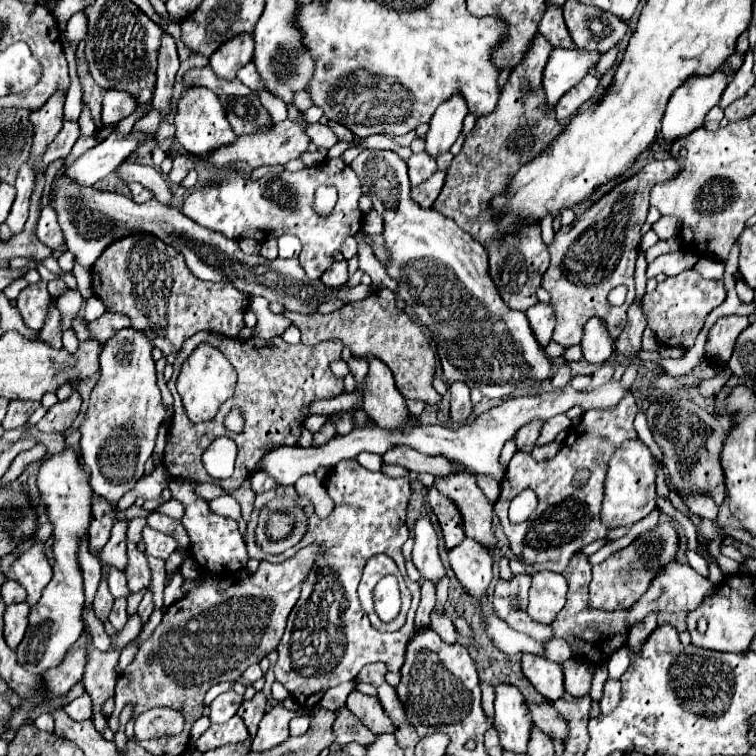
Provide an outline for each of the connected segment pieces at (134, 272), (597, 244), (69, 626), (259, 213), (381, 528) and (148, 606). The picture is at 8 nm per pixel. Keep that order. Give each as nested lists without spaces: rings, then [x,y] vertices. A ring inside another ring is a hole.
[[[136,233],[136,237],[128,235],[128,237],[124,237],[124,241],[112,243],[112,245],[100,255],[100,261],[96,261],[96,267],[92,267],[92,289],[94,289],[94,295],[102,299],[102,303],[106,305],[108,311],[116,311],[116,313],[128,315],[128,317],[132,319],[132,327],[136,327],[138,331],[142,331],[142,333],[150,339],[152,347],[158,347],[164,355],[176,353],[176,351],[182,347],[182,343],[184,343],[188,337],[192,337],[194,333],[198,333],[198,331],[216,331],[216,333],[224,333],[224,335],[228,335],[228,337],[236,337],[236,335],[244,329],[244,313],[246,313],[246,309],[248,309],[248,305],[250,305],[250,295],[238,291],[232,283],[206,283],[206,281],[200,281],[200,279],[186,267],[184,257],[182,257],[180,251],[172,249],[170,245],[164,245],[158,237],[148,237],[146,233]]]
[[[678,159],[652,161],[632,179],[614,187],[598,203],[594,203],[582,217],[574,221],[572,227],[556,233],[550,245],[550,267],[542,277],[542,287],[552,297],[552,307],[556,315],[556,329],[552,339],[560,345],[578,345],[582,341],[584,325],[590,317],[600,317],[608,323],[612,339],[618,339],[626,327],[626,311],[634,301],[634,265],[640,245],[640,227],[646,221],[650,209],[650,191],[662,181],[678,177],[682,165]],[[626,285],[628,297],[622,307],[608,305],[606,297],[610,289]]]
[[[66,449],[46,461],[42,461],[42,467],[38,471],[38,489],[46,503],[46,511],[50,515],[50,521],[54,525],[54,577],[44,589],[40,601],[30,607],[30,623],[26,629],[26,635],[22,643],[18,645],[18,661],[24,665],[24,669],[44,675],[48,669],[60,665],[68,653],[68,649],[78,641],[78,637],[84,631],[82,623],[82,605],[84,605],[84,589],[82,589],[82,577],[80,577],[80,565],[78,565],[78,543],[84,533],[88,533],[88,521],[90,521],[90,505],[92,505],[92,487],[88,485],[88,471],[80,461],[76,461],[76,455],[72,449]]]
[[[342,159],[326,161],[296,172],[284,170],[280,175],[264,175],[260,179],[252,179],[250,175],[228,167],[216,179],[208,179],[204,187],[190,193],[184,201],[182,213],[198,225],[224,233],[230,239],[250,237],[264,243],[284,233],[292,233],[302,243],[300,265],[304,267],[306,275],[320,279],[320,275],[332,265],[332,255],[334,251],[340,251],[342,241],[356,235],[356,225],[358,229],[362,227],[362,211],[358,207],[360,195],[360,179]],[[318,185],[334,185],[338,189],[338,203],[328,219],[318,217],[312,209],[312,197]]]
[[[348,459],[336,463],[328,471],[324,487],[334,501],[334,509],[326,519],[320,519],[314,509],[312,513],[306,513],[312,523],[312,531],[316,533],[306,531],[302,541],[306,541],[306,545],[318,545],[321,553],[318,551],[314,567],[302,583],[302,595],[288,617],[288,627],[278,645],[278,663],[274,665],[276,681],[282,683],[292,699],[306,709],[316,707],[320,697],[330,687],[356,679],[360,669],[368,663],[382,661],[386,663],[388,671],[400,671],[404,663],[406,639],[408,633],[412,633],[412,621],[420,602],[420,585],[408,579],[405,559],[402,557],[402,545],[410,535],[406,525],[410,503],[408,477],[392,479],[384,473],[372,473],[358,465],[354,459]],[[378,553],[386,553],[396,561],[412,593],[408,619],[402,631],[396,633],[376,631],[358,603],[356,587],[360,583],[360,573],[366,561]],[[324,669],[346,673],[324,673]]]
[[[146,589],[144,597],[142,597],[142,601],[140,601],[140,607],[138,607],[138,615],[140,615],[142,623],[148,623],[148,617],[152,615],[152,611],[154,611],[154,601],[152,601],[152,591],[150,591],[150,589]]]

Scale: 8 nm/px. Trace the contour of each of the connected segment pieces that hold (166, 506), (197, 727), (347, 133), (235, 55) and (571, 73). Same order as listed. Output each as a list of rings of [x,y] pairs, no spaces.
[[[172,499],[172,501],[162,503],[158,511],[160,511],[160,513],[164,513],[164,515],[168,515],[168,517],[172,517],[172,519],[180,519],[180,517],[184,515],[184,505],[182,505],[180,501]]]
[[[202,716],[196,721],[190,731],[191,740],[196,741],[211,725],[211,721],[208,716]]]
[[[328,121],[328,127],[336,133],[336,137],[340,139],[340,141],[352,141],[354,139],[354,133],[350,131],[350,129],[346,129],[344,125],[340,125],[340,123],[334,123],[334,121]]]
[[[252,35],[248,37],[236,37],[236,41],[228,41],[228,45],[222,45],[212,57],[210,67],[216,73],[216,77],[232,81],[236,79],[238,69],[242,69],[246,63],[252,61]]]
[[[552,49],[542,77],[542,87],[546,91],[546,107],[552,109],[556,101],[572,85],[576,85],[588,73],[588,69],[598,63],[598,59],[600,55],[582,49]]]

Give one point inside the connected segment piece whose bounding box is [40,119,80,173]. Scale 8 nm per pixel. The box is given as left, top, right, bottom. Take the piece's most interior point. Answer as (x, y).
(69, 133)

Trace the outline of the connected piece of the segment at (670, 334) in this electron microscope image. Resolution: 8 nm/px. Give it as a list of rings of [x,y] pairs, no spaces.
[[[688,269],[682,271],[676,277],[668,277],[664,283],[658,283],[658,287],[652,293],[646,293],[642,299],[642,311],[646,315],[648,327],[654,331],[658,341],[668,347],[692,347],[700,329],[704,327],[704,321],[712,309],[722,305],[726,299],[726,289],[722,281],[704,279],[698,271]]]

